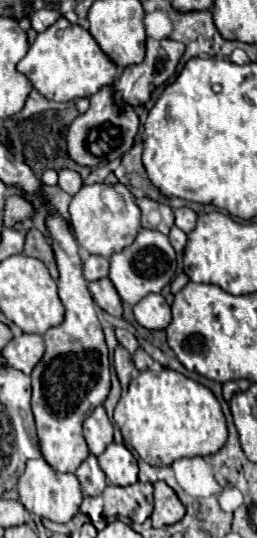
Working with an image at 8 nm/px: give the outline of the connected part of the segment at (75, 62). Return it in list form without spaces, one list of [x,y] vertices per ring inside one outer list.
[[[60,17],[52,27],[38,33],[30,51],[18,63],[18,71],[28,75],[34,89],[50,101],[72,101],[98,93],[102,87],[112,85],[120,75],[118,65],[100,49],[96,39],[80,25],[68,23]]]

